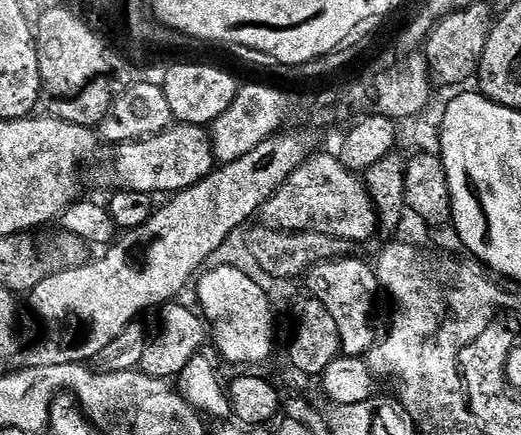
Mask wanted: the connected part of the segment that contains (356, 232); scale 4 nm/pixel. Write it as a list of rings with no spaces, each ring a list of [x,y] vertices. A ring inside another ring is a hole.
[[[314,154],[308,161],[266,201],[264,222],[278,231],[314,231],[351,241],[354,245],[365,243],[379,231],[379,216],[369,196],[362,176],[343,166],[336,154]]]

